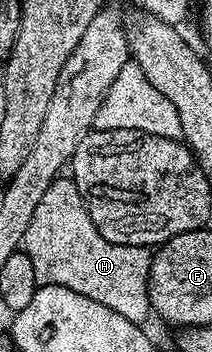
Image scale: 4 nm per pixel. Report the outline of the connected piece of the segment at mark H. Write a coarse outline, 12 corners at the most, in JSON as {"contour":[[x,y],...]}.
{"contour":[[69,176],[24,251],[39,285],[151,316],[151,250],[108,243]]}

